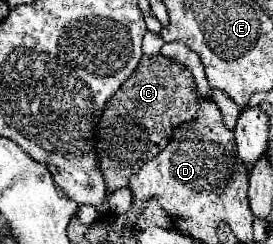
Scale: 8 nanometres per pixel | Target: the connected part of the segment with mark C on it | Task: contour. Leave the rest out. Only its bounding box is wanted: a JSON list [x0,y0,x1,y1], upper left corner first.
[98,54,198,188]

